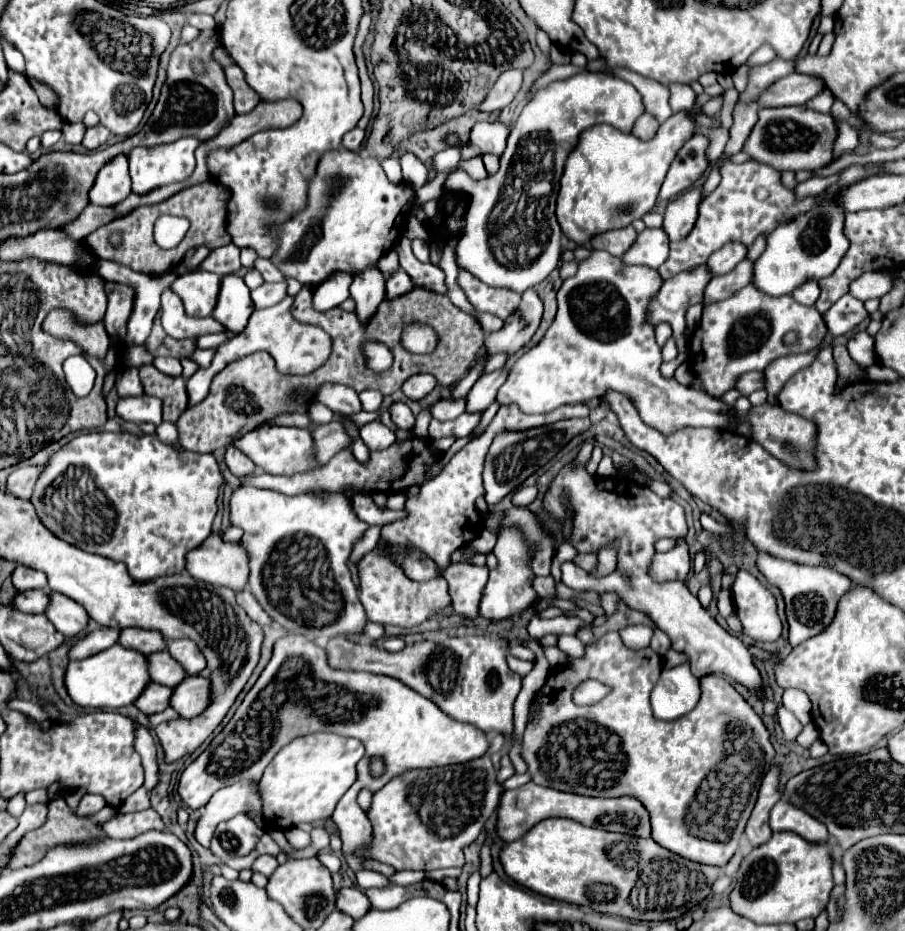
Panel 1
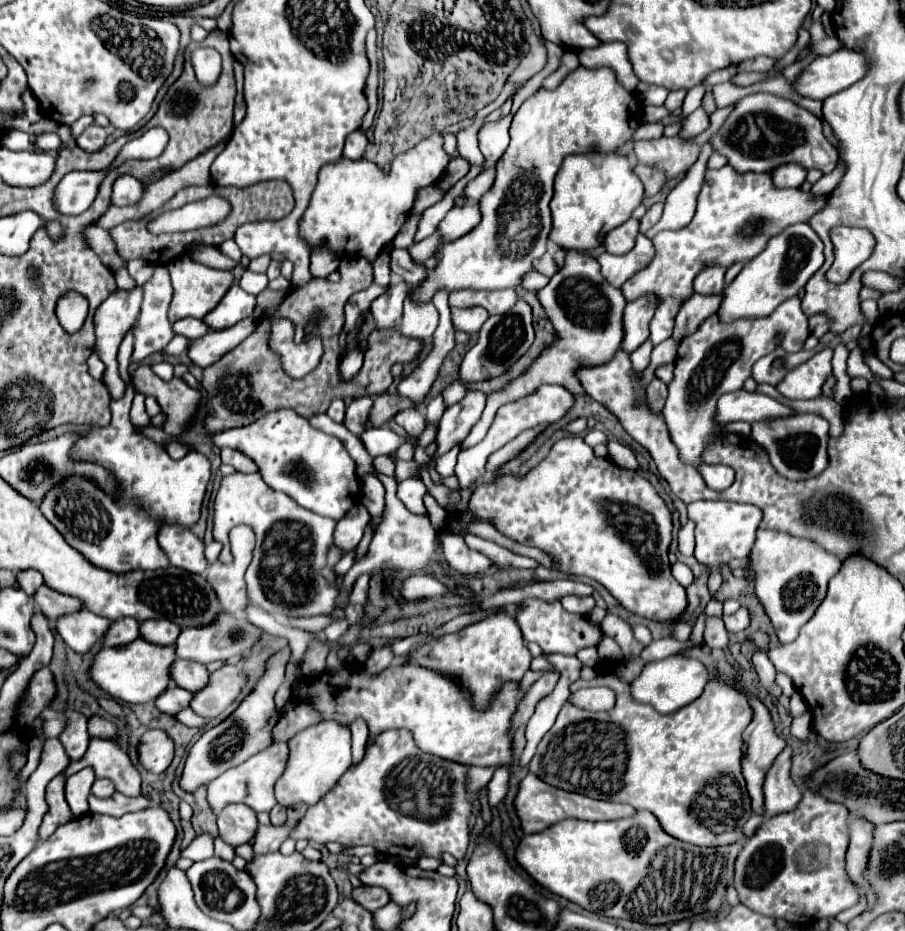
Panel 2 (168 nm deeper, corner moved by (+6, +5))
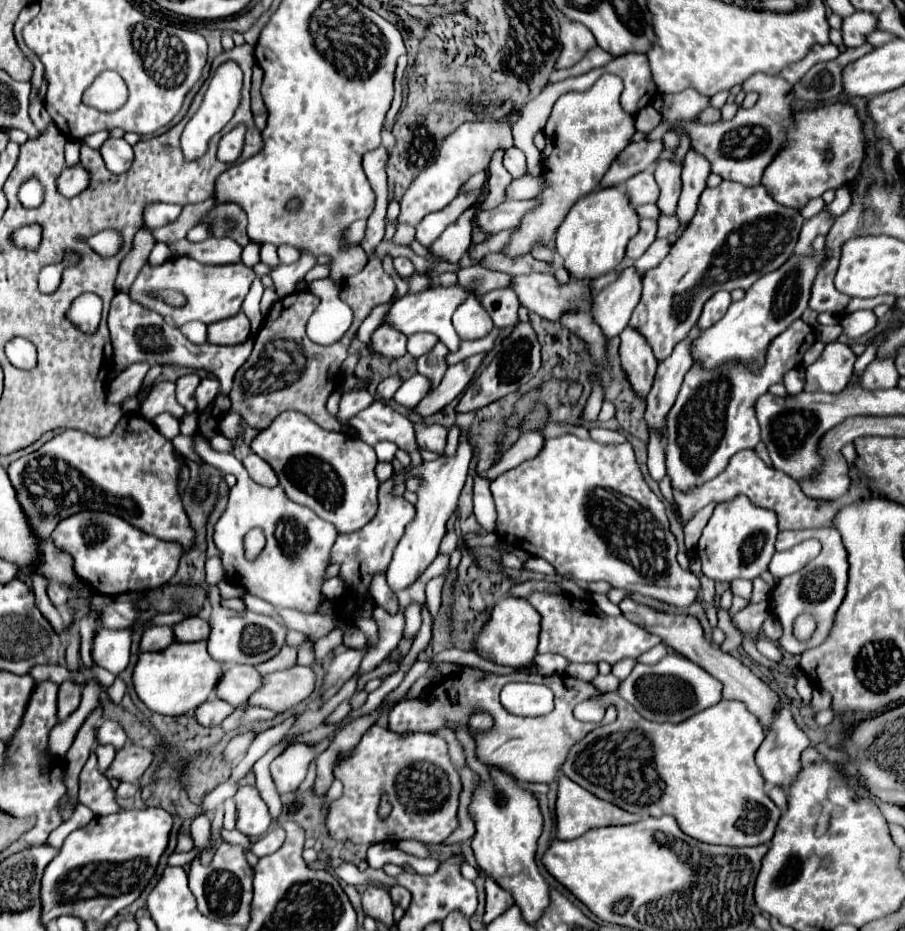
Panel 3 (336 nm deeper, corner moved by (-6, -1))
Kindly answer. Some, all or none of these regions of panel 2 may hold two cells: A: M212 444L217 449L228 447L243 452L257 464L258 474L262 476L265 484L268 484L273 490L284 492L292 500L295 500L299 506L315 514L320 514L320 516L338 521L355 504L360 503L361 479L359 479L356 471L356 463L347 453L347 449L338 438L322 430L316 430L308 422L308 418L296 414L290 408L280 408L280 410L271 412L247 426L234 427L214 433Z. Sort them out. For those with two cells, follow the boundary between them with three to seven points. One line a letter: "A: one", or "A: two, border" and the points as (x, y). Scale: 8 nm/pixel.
A: one

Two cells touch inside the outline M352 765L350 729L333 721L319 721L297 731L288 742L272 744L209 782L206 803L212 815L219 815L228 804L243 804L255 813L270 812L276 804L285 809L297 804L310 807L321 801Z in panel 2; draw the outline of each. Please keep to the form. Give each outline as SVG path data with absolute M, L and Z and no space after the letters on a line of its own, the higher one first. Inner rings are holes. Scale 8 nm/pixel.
M319 721L319 723L309 725L297 731L286 744L288 744L286 766L274 784L277 804L285 809L297 804L308 807L317 804L353 765L350 729L333 721Z
M277 742L272 744L272 747L265 748L265 751L249 758L244 764L230 768L209 782L209 785L206 785L206 803L209 805L210 813L219 815L228 804L243 804L254 810L255 813L270 812L277 804L274 796L274 784L284 772L287 758L288 744Z

